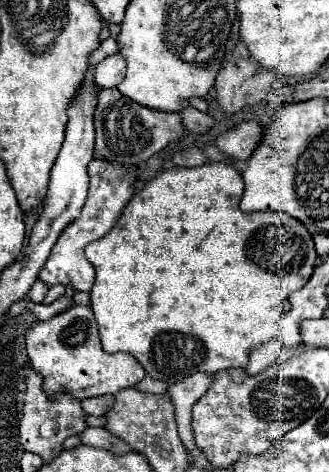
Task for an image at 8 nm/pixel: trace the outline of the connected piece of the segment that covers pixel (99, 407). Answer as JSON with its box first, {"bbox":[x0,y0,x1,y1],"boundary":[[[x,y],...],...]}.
{"bbox":[81,395,113,415],"boundary":[[[111,395],[89,397],[89,399],[83,399],[83,401],[81,401],[83,411],[89,413],[89,415],[105,415],[105,413],[111,409],[111,403],[113,403],[113,397],[111,397]]]}

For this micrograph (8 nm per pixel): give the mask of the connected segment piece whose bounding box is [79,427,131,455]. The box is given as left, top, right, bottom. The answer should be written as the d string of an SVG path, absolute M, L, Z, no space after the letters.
M87 427L79 437L81 437L83 445L91 445L91 447L97 447L97 449L109 449L117 455L131 451L131 447L127 443L123 443L121 439L117 439L115 435L111 435L103 427Z

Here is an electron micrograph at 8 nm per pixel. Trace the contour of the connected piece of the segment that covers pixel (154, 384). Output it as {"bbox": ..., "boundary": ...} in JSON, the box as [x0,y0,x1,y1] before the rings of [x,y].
{"bbox":[137,375,171,393],"boundary":[[[145,375],[145,379],[137,383],[137,389],[145,391],[145,393],[165,393],[169,387],[171,387],[171,383],[153,379],[153,377],[149,377],[149,375]]]}

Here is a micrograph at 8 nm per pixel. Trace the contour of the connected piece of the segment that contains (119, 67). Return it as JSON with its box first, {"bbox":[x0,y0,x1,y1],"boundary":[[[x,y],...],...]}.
{"bbox":[95,53,125,89],"boundary":[[[117,53],[109,55],[95,67],[95,83],[101,89],[117,87],[123,81],[123,77],[125,77],[125,61]]]}

